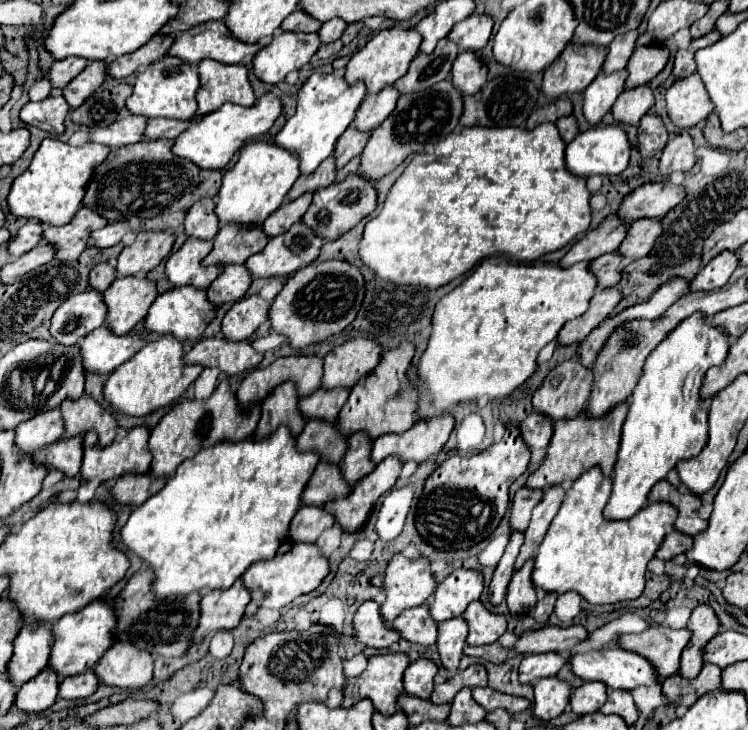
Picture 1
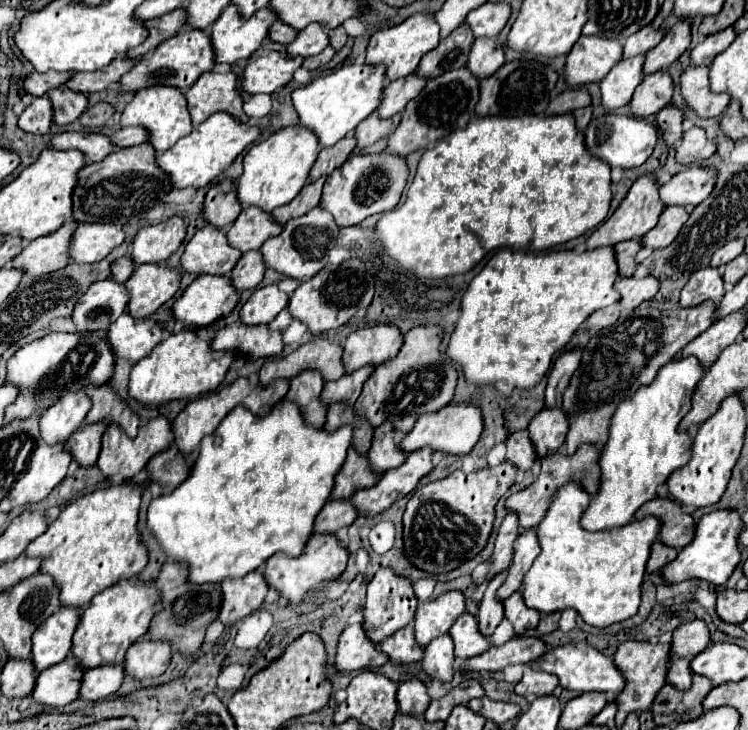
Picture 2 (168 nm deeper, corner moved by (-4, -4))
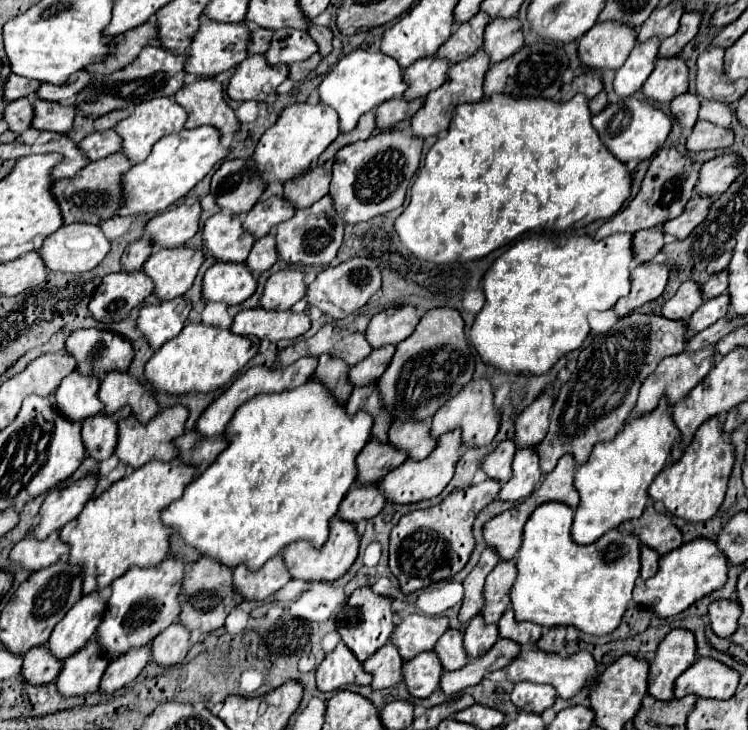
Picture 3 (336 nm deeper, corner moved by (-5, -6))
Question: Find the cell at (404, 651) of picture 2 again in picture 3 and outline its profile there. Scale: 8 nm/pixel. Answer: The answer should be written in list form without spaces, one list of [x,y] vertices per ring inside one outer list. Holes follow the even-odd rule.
[[[393,643],[383,645],[371,657],[367,657],[367,661],[363,661],[365,671],[373,675],[373,683],[371,683],[373,689],[385,689],[399,683],[403,675],[403,665],[405,661],[399,655],[397,645]]]

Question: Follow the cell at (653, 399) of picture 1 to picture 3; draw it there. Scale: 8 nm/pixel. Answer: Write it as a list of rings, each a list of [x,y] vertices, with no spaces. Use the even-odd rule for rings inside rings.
[[[661,399],[653,411],[629,421],[611,441],[597,443],[589,461],[575,471],[575,487],[581,495],[581,503],[575,509],[571,529],[573,541],[589,545],[605,535],[605,531],[619,527],[623,521],[641,517],[649,501],[647,489],[667,465],[671,447],[679,437],[681,431],[673,421],[669,403],[667,399]]]

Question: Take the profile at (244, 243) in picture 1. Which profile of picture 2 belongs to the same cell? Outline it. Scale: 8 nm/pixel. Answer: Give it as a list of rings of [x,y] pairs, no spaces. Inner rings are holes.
[[[242,209],[226,235],[232,247],[246,253],[250,249],[260,249],[268,237],[274,237],[280,231],[282,225],[276,225],[270,213],[264,213],[262,209]]]

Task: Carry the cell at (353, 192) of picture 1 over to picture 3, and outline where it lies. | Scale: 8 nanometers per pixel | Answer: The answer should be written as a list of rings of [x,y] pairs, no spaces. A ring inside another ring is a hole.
[[[395,129],[375,133],[367,141],[357,141],[339,149],[333,163],[329,197],[333,199],[341,219],[349,225],[355,225],[401,207],[407,185],[419,167],[421,149],[421,139],[413,139],[411,135]]]

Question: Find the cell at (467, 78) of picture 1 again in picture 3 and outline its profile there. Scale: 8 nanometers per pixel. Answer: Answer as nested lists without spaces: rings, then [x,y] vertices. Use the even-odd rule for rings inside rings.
[[[513,17],[509,21],[495,19],[485,27],[483,51],[491,57],[491,65],[501,59],[511,57],[523,43],[523,33],[519,31],[519,21]]]

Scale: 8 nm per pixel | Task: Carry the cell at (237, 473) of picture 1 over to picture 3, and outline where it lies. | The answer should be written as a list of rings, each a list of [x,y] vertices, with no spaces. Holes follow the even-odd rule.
[[[305,383],[301,387],[295,387],[291,391],[285,393],[273,393],[273,395],[257,395],[251,401],[247,401],[245,405],[241,405],[233,419],[229,421],[229,425],[225,427],[225,439],[227,439],[227,447],[225,451],[221,451],[221,455],[215,459],[213,465],[209,465],[199,477],[195,477],[189,487],[185,487],[183,495],[173,501],[169,507],[165,507],[161,511],[161,521],[163,525],[167,525],[169,529],[173,529],[183,541],[185,545],[201,551],[203,555],[217,559],[221,565],[227,565],[229,569],[235,569],[237,565],[245,563],[245,567],[249,571],[257,571],[261,569],[271,557],[275,557],[279,551],[283,551],[285,545],[293,543],[293,541],[309,541],[313,543],[313,547],[321,547],[329,535],[329,519],[337,513],[337,507],[341,503],[341,499],[347,495],[351,483],[355,481],[355,457],[357,453],[363,449],[363,445],[369,439],[369,431],[371,431],[371,415],[367,413],[357,413],[355,417],[349,417],[345,413],[345,407],[337,407],[337,403],[333,403],[333,399],[329,399],[329,395],[325,395],[325,387],[319,387],[319,383]]]

